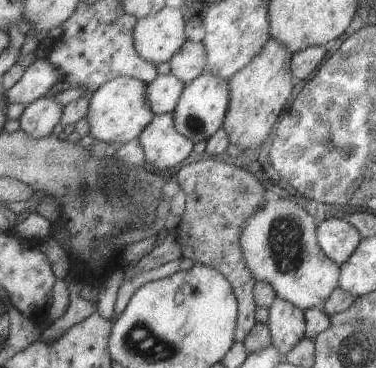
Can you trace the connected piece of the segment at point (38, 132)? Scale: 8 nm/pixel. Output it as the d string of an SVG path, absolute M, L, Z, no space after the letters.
M38 98L25 106L19 118L19 130L24 130L34 139L43 138L51 134L53 128L59 124L63 109L55 98Z

